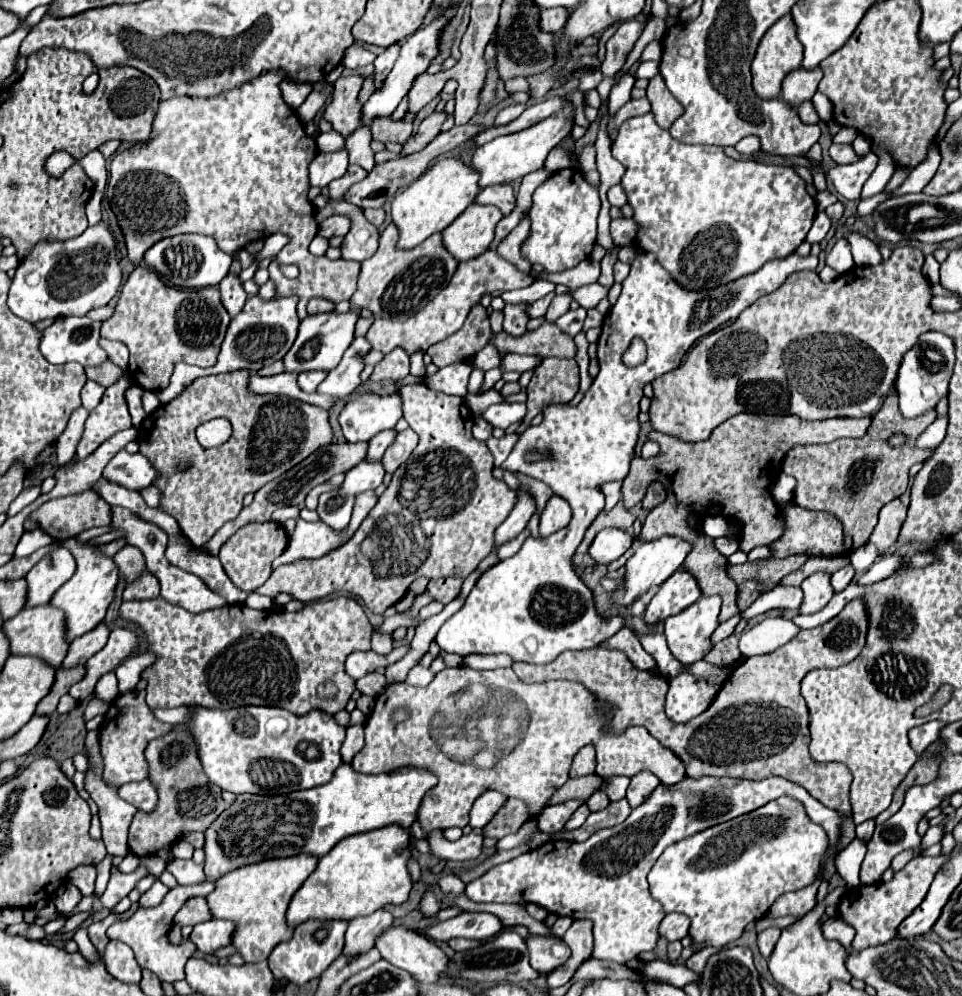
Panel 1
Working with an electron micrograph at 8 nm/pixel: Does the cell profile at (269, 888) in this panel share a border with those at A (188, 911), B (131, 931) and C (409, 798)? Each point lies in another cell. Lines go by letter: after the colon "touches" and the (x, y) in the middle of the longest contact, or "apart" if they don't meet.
A: touches (208, 908)
B: touches (213, 889)
C: touches (267, 859)

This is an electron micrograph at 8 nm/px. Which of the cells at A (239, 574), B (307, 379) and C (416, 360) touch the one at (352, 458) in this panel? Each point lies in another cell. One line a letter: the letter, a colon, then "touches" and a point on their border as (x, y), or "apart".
A: touches (239, 529)
B: apart
C: apart

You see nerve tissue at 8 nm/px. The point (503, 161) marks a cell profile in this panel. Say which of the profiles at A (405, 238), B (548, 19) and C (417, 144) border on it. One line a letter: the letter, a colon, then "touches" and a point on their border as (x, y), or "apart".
A: touches (479, 175)
B: apart
C: apart

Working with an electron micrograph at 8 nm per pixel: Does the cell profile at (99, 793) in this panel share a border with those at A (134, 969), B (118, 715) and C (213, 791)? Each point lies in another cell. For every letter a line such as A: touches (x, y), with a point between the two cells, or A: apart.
A: apart
B: touches (109, 782)
C: touches (128, 832)

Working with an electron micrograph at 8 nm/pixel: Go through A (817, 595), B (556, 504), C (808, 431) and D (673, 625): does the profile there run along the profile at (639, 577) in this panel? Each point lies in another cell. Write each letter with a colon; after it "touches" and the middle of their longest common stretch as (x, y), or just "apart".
A: apart
B: apart
C: touches (673, 535)
D: apart

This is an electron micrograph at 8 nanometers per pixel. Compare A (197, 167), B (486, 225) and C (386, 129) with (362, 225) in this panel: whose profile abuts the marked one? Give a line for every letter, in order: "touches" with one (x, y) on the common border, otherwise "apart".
A: touches (350, 260)
B: apart
C: apart

